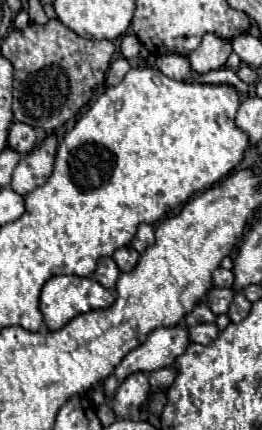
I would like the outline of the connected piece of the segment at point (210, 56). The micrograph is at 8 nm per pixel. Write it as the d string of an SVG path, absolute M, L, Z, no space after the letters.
M204 35L200 45L188 55L190 69L198 75L218 71L224 67L228 55L232 53L232 43L216 35Z

